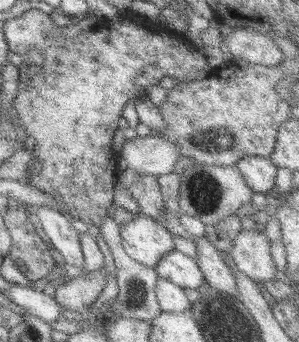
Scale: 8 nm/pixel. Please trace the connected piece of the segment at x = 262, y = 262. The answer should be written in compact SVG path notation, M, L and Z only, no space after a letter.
M256 229L241 231L231 242L228 261L249 279L260 285L276 278L276 263L271 255L271 241Z

